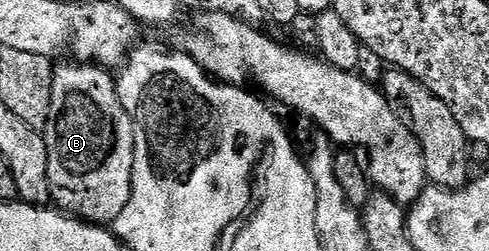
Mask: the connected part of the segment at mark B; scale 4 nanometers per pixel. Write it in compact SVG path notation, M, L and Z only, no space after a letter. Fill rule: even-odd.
M86 61L69 62L63 67L55 66L52 105L44 128L50 198L67 215L88 223L110 225L124 209L132 187L133 121L117 99L116 79L107 68Z

